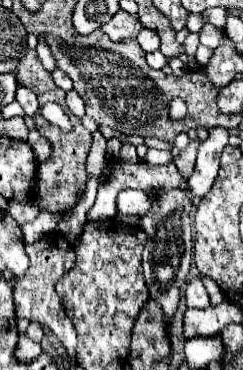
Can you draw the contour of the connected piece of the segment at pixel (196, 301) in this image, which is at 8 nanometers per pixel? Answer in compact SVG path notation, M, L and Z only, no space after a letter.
M194 277L188 285L186 285L186 303L188 307L196 307L196 309L204 309L210 305L210 295L204 287L204 283L200 281L200 277Z

